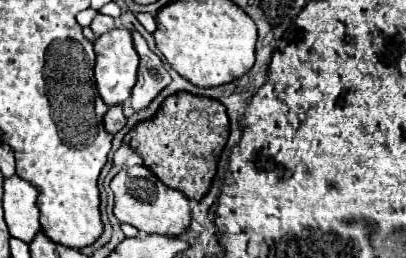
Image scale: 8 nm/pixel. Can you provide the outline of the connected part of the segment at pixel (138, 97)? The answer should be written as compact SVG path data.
M134 30L130 32L134 40L134 48L140 56L140 66L138 66L138 80L132 88L132 108L140 110L152 102L152 98L170 84L170 74L166 72L162 60L148 48L146 40Z

